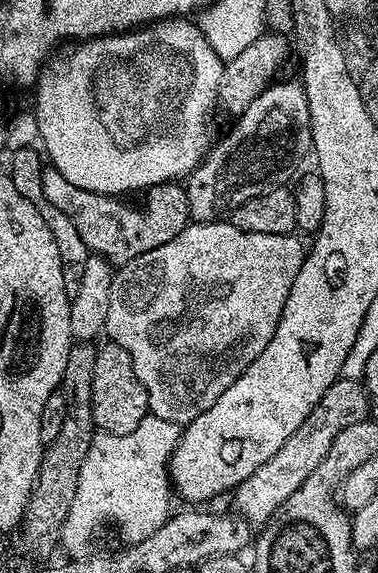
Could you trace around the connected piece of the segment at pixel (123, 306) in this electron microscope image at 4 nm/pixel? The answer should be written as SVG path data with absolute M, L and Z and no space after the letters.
M228 221L213 223L191 222L172 241L159 247L153 247L148 253L128 261L114 271L112 281L112 297L108 301L108 321L106 322L105 338L109 342L120 345L120 349L132 357L132 369L136 369L136 377L140 377L140 385L148 393L149 414L164 417L164 421L172 421L179 425L190 423L204 409L212 409L216 405L216 397L228 389L264 353L268 341L272 341L272 333L276 333L276 325L280 325L280 317L284 313L284 305L288 301L288 293L292 293L292 281L296 281L296 273L300 273L300 265L304 258L304 243L297 239L297 234L273 235L272 233L248 233L244 229L236 229Z

